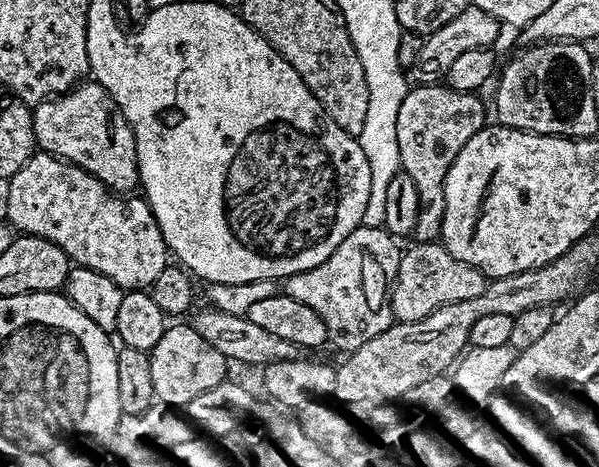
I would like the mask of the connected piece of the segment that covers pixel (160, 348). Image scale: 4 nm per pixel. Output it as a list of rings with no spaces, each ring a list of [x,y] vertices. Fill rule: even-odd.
[[[175,322],[167,326],[166,331],[156,341],[150,351],[150,364],[152,365],[152,389],[155,400],[159,404],[175,409],[185,408],[192,397],[200,397],[200,393],[208,393],[208,389],[216,389],[227,378],[226,367],[228,360],[213,345],[208,345],[200,333],[196,333],[193,325]]]

